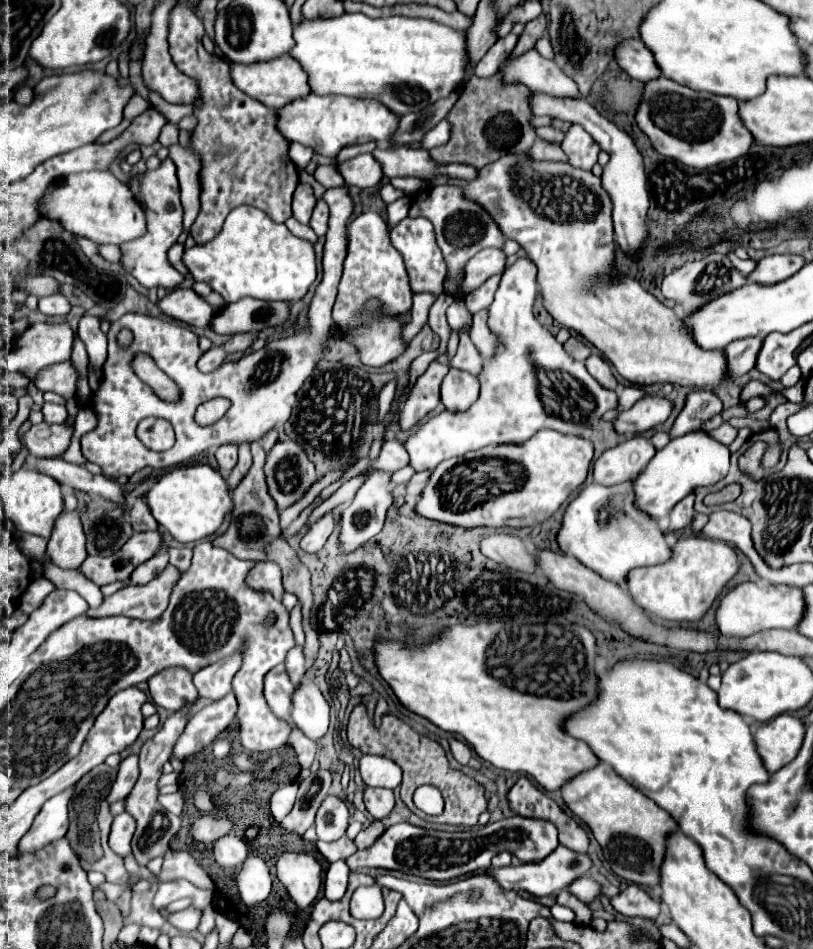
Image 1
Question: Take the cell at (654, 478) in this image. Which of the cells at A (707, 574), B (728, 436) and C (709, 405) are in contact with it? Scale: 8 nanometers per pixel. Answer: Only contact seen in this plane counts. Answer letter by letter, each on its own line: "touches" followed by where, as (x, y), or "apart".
A: apart
B: touches (718, 439)
C: touches (685, 433)

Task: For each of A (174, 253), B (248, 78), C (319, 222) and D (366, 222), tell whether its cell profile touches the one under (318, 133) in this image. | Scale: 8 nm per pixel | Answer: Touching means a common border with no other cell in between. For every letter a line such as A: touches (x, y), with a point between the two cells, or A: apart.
A: apart
B: touches (293, 100)
C: apart
D: apart

